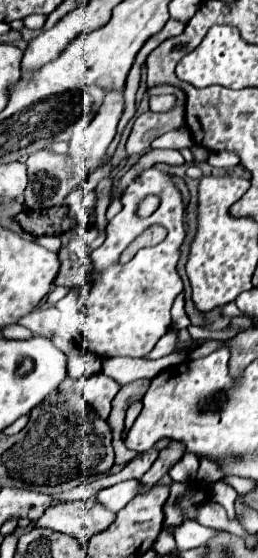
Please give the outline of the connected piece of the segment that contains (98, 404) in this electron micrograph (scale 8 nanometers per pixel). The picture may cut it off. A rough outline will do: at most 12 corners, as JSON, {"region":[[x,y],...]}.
{"region":[[103,373],[67,377],[58,391],[81,393],[106,420],[121,385]]}

